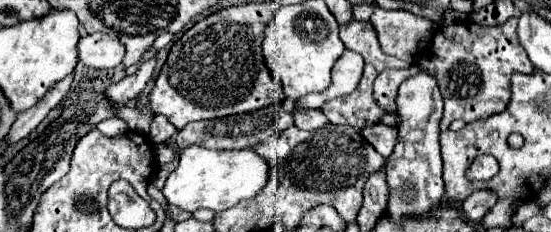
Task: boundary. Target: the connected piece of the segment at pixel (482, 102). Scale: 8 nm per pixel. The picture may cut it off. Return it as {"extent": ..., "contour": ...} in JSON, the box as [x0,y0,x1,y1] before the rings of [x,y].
{"extent":[374,18,534,130],"contour":[[[516,18],[508,22],[486,28],[476,22],[456,22],[450,26],[440,26],[434,34],[428,50],[406,70],[380,72],[374,82],[374,100],[378,106],[396,116],[396,92],[408,76],[416,76],[418,72],[430,72],[438,80],[438,88],[444,98],[444,116],[440,120],[440,130],[448,130],[450,122],[460,118],[464,122],[484,120],[496,112],[502,112],[510,100],[510,76],[512,72],[530,74],[534,66],[530,64],[526,50],[520,46],[516,36]]]}

